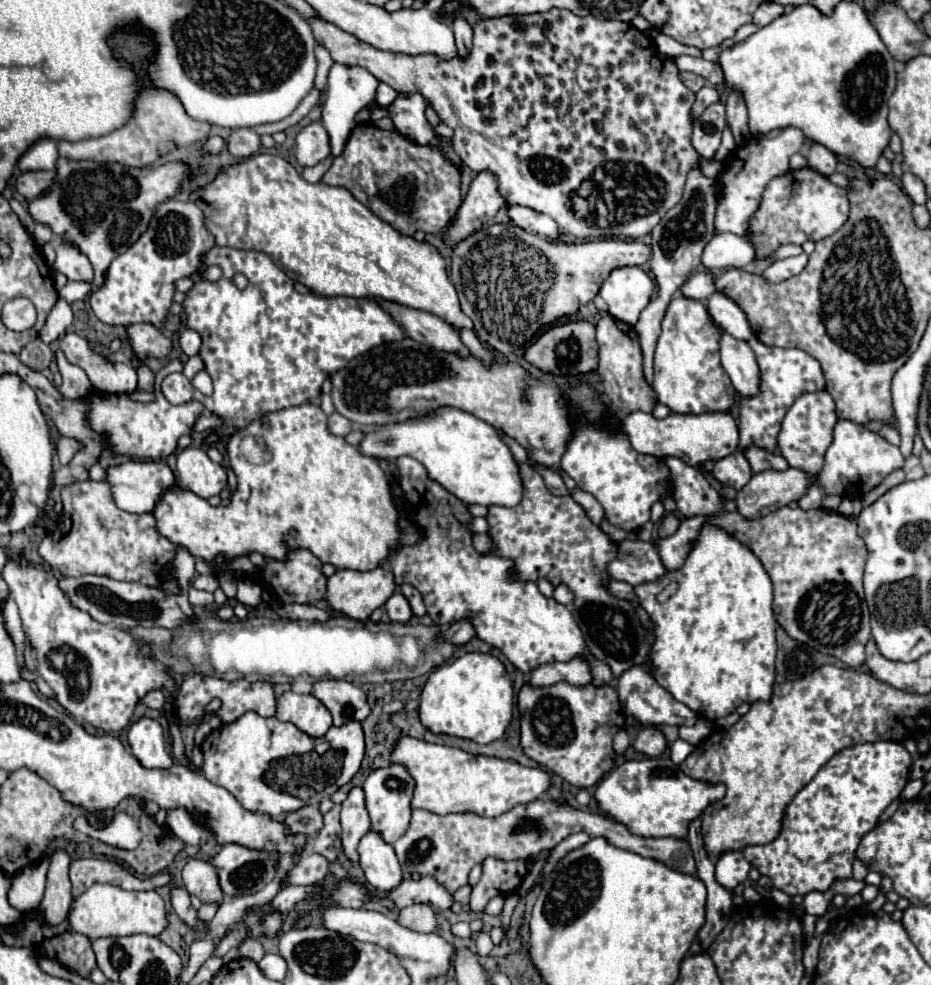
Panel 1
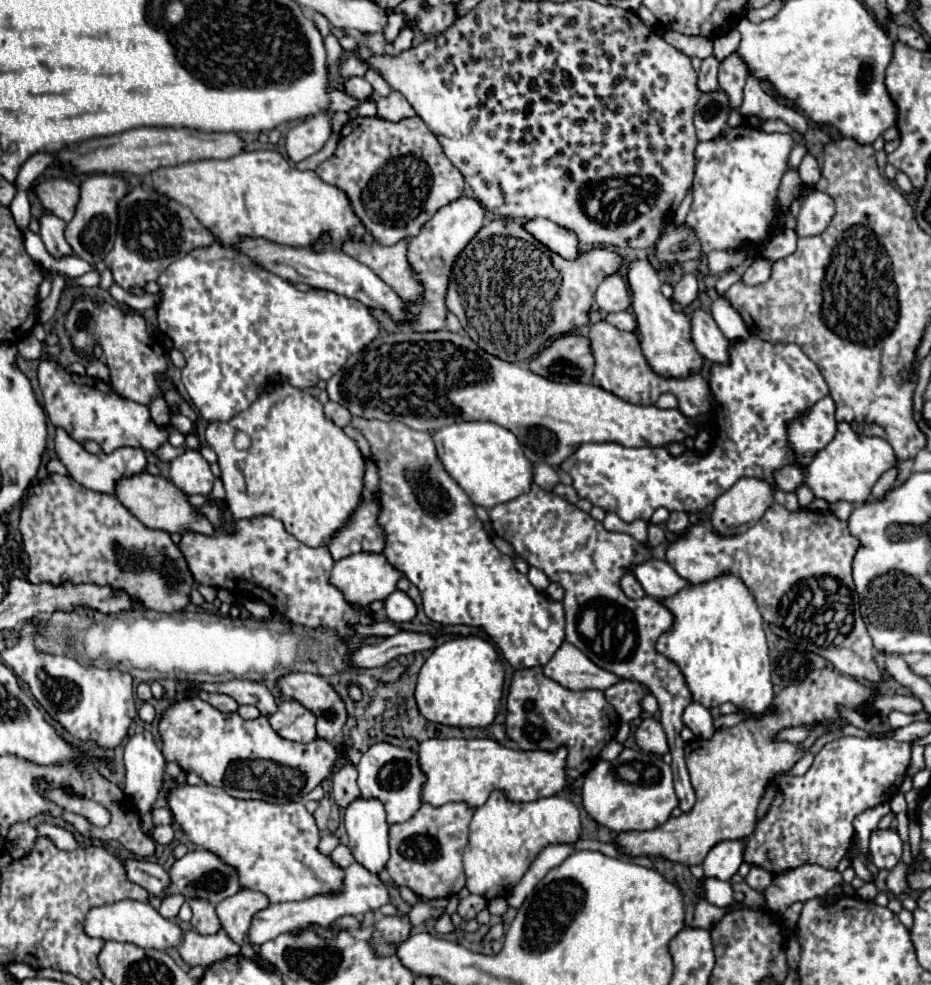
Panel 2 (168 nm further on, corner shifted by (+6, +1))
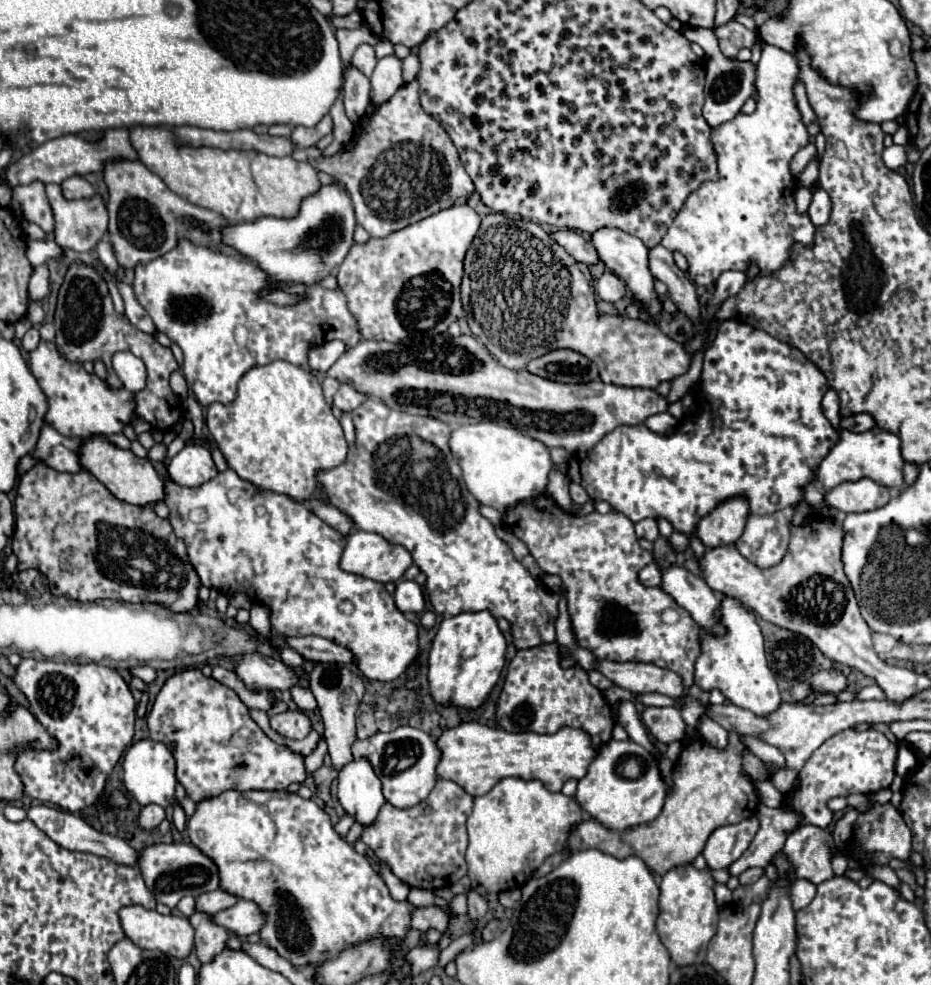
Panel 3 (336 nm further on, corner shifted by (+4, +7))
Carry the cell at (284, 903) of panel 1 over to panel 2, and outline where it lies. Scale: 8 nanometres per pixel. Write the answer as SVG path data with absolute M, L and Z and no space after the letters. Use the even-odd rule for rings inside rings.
M240 890L236 896L226 898L216 906L216 914L220 918L220 924L228 932L228 936L240 946L240 954L244 958L254 960L256 952L250 942L246 942L248 934L248 922L252 922L252 914L268 908L268 896L260 894L256 890Z

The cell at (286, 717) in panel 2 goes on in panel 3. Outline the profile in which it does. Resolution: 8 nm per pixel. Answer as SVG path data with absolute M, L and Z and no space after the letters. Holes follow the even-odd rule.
M288 710L284 714L276 714L270 718L270 726L272 730L276 730L280 736L284 738L292 738L292 740L302 740L308 736L308 732L312 730L312 724L308 720L306 714L298 712L298 710Z

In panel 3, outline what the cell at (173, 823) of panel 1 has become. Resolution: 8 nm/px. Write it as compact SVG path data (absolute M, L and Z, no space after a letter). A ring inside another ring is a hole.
M148 804L140 810L138 814L138 826L144 830L144 832L152 832L160 826L160 822L166 818L166 812L162 806L158 804Z

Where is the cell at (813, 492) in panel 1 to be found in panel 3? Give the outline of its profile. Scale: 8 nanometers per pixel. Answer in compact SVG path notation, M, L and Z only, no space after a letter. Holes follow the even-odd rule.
M828 390L822 398L822 412L824 416L830 420L832 426L838 426L840 424L840 400L838 400L838 394L834 390Z

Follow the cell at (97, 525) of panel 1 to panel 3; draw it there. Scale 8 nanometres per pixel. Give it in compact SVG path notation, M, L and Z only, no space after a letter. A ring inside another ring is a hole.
M36 464L18 480L14 514L16 530L12 534L12 550L18 556L18 570L40 570L48 578L48 588L54 596L62 594L80 602L98 598L146 602L148 598L172 612L190 612L198 604L200 578L190 564L184 540L174 534L170 522L156 516L150 504L134 506L118 500L86 470L70 474Z

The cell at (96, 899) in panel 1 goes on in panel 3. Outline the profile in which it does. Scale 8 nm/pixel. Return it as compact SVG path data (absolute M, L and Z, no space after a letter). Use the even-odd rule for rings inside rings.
M128 906L120 910L120 920L126 936L144 950L160 950L174 958L188 958L194 948L194 928L186 916L162 916L156 910L144 910L142 906Z

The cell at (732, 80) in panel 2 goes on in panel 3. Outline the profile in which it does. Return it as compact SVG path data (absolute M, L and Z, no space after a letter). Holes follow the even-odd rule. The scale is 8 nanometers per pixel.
M730 22L730 24L722 24L714 28L714 34L718 36L720 42L720 50L724 52L724 56L734 58L738 54L740 48L752 48L754 42L758 40L758 32L748 30L746 26L738 24L738 22Z

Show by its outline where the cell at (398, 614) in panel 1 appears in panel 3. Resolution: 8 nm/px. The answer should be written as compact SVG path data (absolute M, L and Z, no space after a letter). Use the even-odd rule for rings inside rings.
M400 580L396 584L394 600L402 612L422 612L424 610L422 586L416 584L414 580Z

